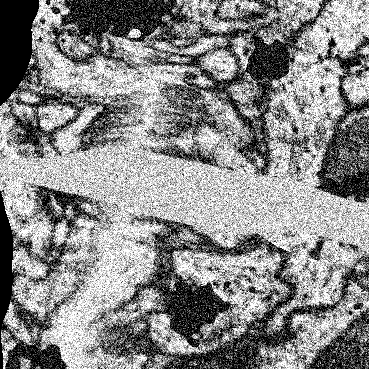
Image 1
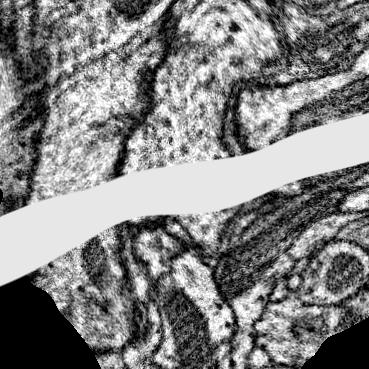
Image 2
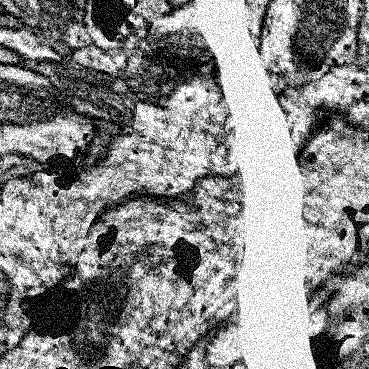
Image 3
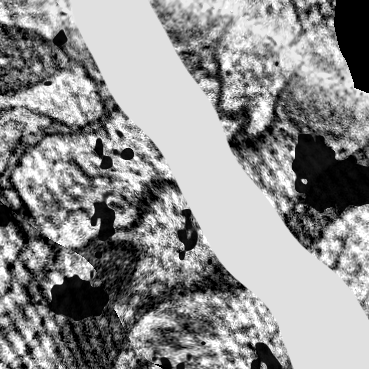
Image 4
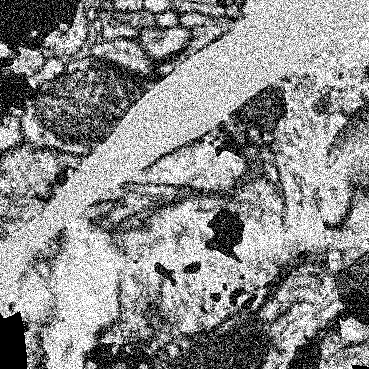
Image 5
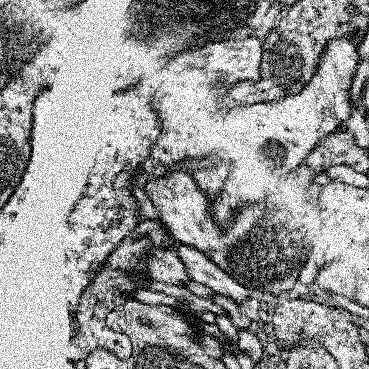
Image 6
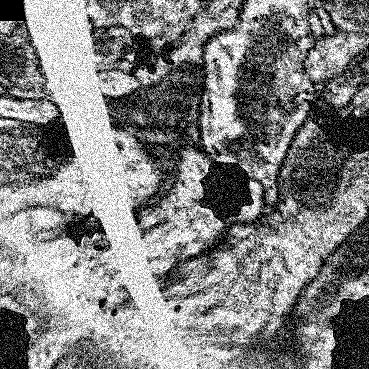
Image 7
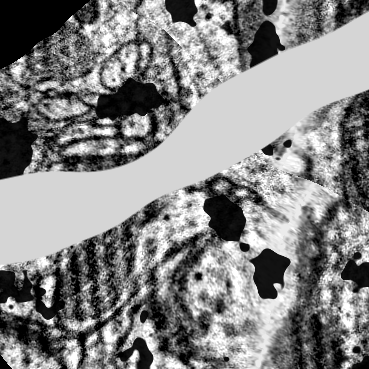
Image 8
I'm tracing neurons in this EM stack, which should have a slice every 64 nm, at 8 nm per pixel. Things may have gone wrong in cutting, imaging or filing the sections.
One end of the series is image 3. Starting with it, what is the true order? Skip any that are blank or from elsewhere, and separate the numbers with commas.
3, 2, 7, 4, 5, 8, 1, 6

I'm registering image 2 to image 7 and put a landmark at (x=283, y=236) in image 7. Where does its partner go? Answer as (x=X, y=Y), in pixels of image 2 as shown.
(x=95, y=141)

